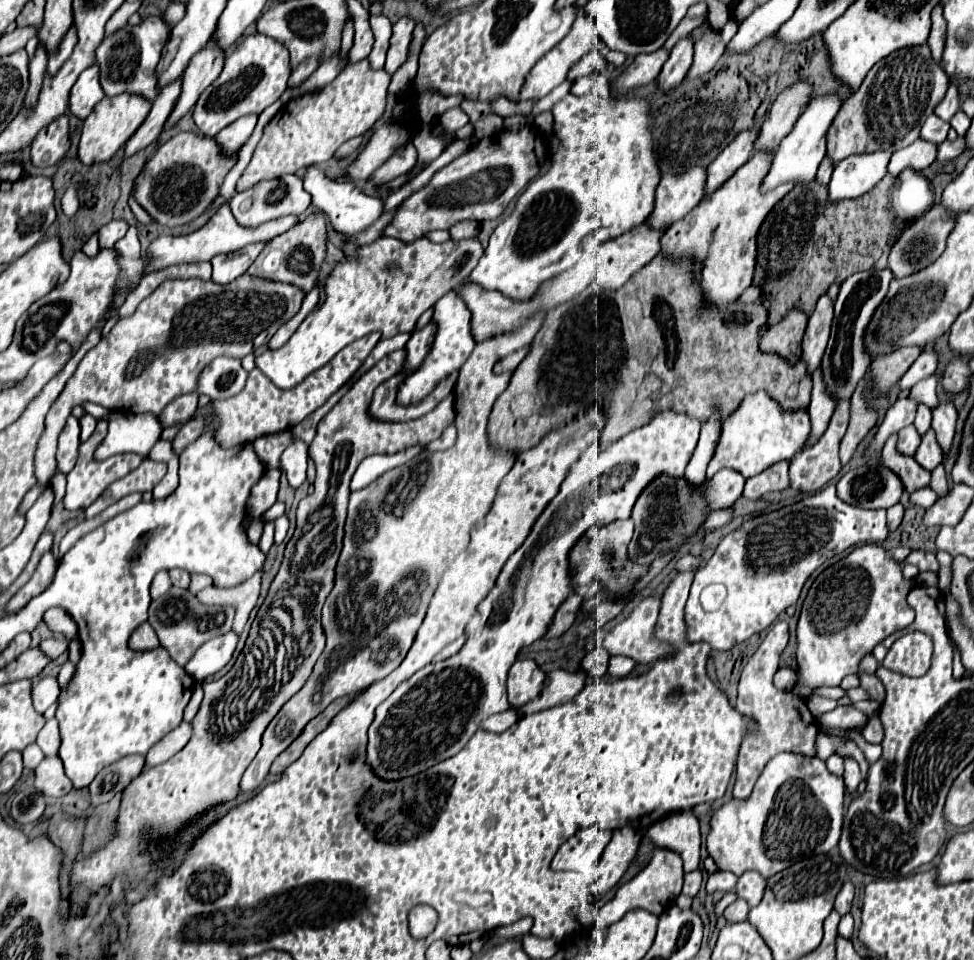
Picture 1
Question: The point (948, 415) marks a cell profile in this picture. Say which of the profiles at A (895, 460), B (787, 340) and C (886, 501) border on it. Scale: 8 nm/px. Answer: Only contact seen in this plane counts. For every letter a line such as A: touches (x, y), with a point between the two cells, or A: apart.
A: apart
B: apart
C: apart

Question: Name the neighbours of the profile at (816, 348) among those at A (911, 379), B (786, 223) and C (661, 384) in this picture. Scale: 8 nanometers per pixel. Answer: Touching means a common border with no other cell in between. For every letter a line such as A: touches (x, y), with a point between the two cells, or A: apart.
A: apart
B: touches (815, 305)
C: touches (805, 368)

